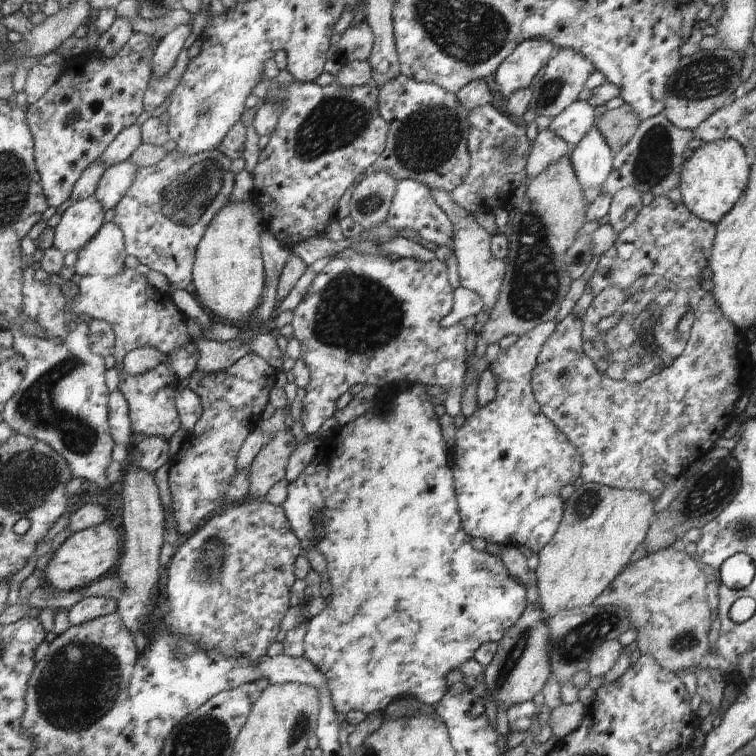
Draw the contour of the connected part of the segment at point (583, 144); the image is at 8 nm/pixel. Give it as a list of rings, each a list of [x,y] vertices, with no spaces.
[[[591,126],[585,136],[571,146],[569,160],[589,206],[601,194],[603,182],[613,170],[613,150],[607,146],[601,132]]]

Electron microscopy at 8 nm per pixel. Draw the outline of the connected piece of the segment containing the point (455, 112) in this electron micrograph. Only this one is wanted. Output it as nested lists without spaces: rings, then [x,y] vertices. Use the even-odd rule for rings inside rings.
[[[397,76],[381,90],[381,114],[391,124],[389,144],[381,160],[361,178],[379,170],[389,170],[397,182],[415,180],[429,190],[457,190],[469,174],[467,150],[467,116],[469,112],[457,102],[455,94],[445,92],[437,84],[419,84],[405,76]]]

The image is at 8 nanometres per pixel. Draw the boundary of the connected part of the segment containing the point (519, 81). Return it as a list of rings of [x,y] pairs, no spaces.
[[[531,38],[517,44],[517,48],[501,62],[497,72],[493,74],[497,94],[503,100],[509,100],[513,92],[527,90],[533,76],[549,62],[555,52],[557,48],[543,38]]]

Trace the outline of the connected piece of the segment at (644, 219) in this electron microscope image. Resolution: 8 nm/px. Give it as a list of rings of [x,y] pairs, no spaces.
[[[667,196],[653,198],[647,206],[643,206],[637,212],[635,220],[629,226],[625,226],[621,234],[617,234],[615,244],[605,254],[599,256],[597,270],[587,280],[587,288],[577,300],[575,308],[561,322],[557,322],[553,334],[541,346],[537,364],[531,374],[533,398],[539,410],[545,414],[545,418],[549,418],[549,422],[557,426],[557,430],[561,430],[581,454],[583,464],[581,464],[579,478],[583,480],[583,484],[599,484],[615,490],[639,490],[649,494],[653,500],[657,500],[665,488],[659,476],[667,474],[675,478],[681,474],[689,474],[699,462],[703,462],[705,454],[713,448],[715,440],[721,438],[729,422],[735,418],[733,404],[741,396],[741,392],[751,384],[751,374],[755,370],[755,364],[749,358],[749,342],[745,334],[741,334],[737,326],[733,326],[733,322],[725,318],[725,314],[721,314],[713,294],[701,290],[701,282],[703,282],[701,270],[709,266],[715,234],[717,234],[717,224],[703,222],[699,216],[691,214],[683,202],[669,202]]]

